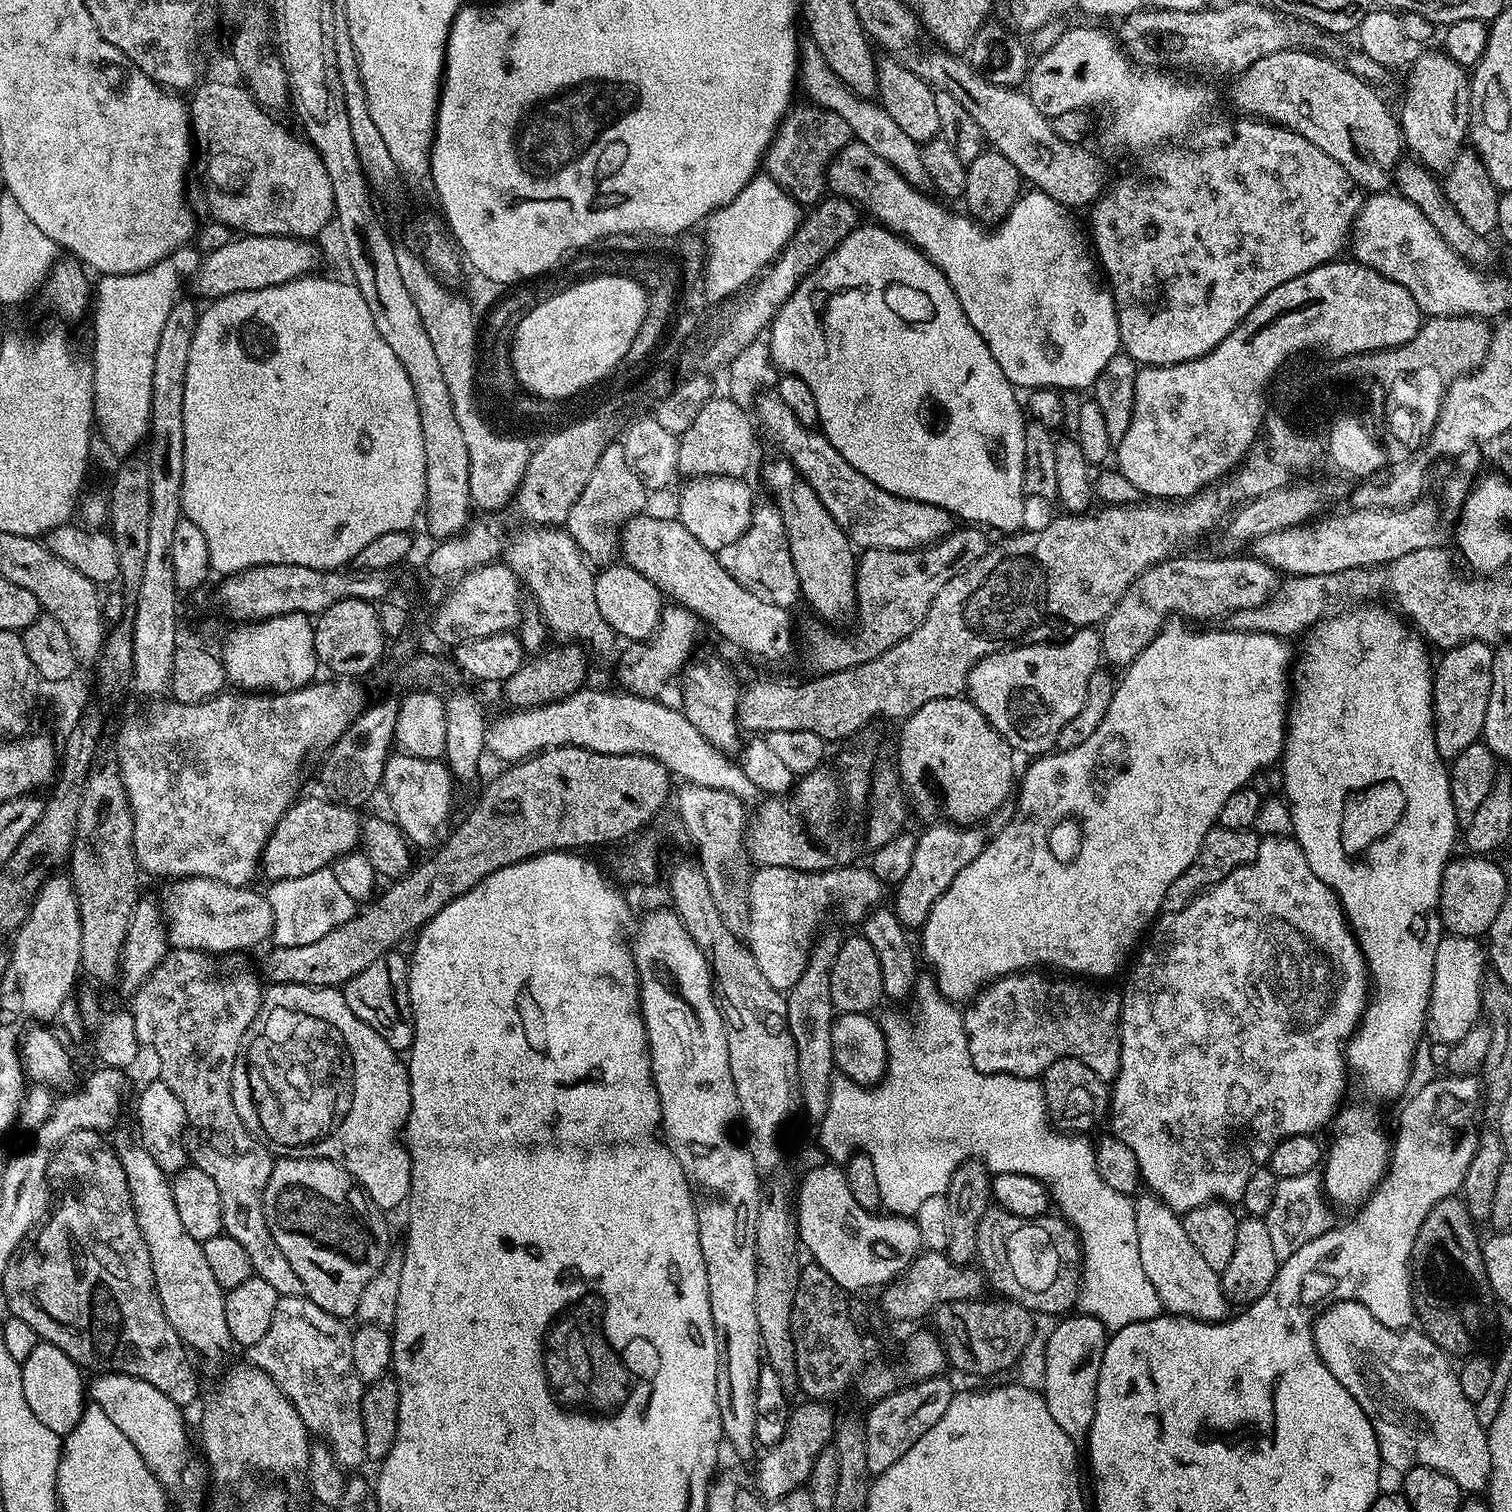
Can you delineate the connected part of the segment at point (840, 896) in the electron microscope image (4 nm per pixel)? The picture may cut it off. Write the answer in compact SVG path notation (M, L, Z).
M852 864L843 865L826 872L808 872L790 867L762 866L749 877L748 886L748 921L749 931L746 943L758 970L765 975L766 982L783 992L787 992L802 976L808 961L808 953L817 939L822 920L828 908L840 908L843 918L848 922L859 923L883 900L884 885L867 867L858 868Z

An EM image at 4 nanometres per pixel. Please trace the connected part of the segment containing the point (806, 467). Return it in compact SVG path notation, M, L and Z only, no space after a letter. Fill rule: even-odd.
M774 394L757 395L754 400L755 408L754 420L759 431L763 434L765 432L769 442L780 451L777 453L795 466L804 481L812 487L814 494L818 494L822 506L826 506L826 510L830 510L830 518L834 518L834 522L838 522L838 526L847 534L857 549L885 548L905 552L915 548L924 548L927 544L941 540L945 534L952 531L954 517L951 512L933 504L914 502L890 494L886 490L882 490L882 486L870 482L870 478L866 478L866 474L858 474L858 470L854 470L854 466L850 466L850 462L846 462L846 458L842 458L842 454L838 454L838 450L834 450L834 446L830 446L830 442L824 437L823 432L802 426L794 418L790 408L782 402L782 398L778 398Z

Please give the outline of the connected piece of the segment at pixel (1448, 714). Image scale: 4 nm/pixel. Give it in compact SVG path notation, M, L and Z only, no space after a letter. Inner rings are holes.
M1467 640L1447 649L1434 668L1432 677L1432 719L1438 754L1446 762L1455 760L1466 746L1481 739L1486 706L1490 699L1493 645L1482 640Z

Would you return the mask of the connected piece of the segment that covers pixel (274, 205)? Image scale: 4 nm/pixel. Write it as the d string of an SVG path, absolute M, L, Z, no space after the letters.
M207 80L197 84L191 93L188 115L195 139L204 140L208 147L208 176L216 191L208 196L213 214L226 227L237 228L240 234L316 238L330 224L336 211L334 190L316 149L307 139L296 137L286 125L279 124L269 109L253 99L247 87L239 83L227 84L224 80Z

